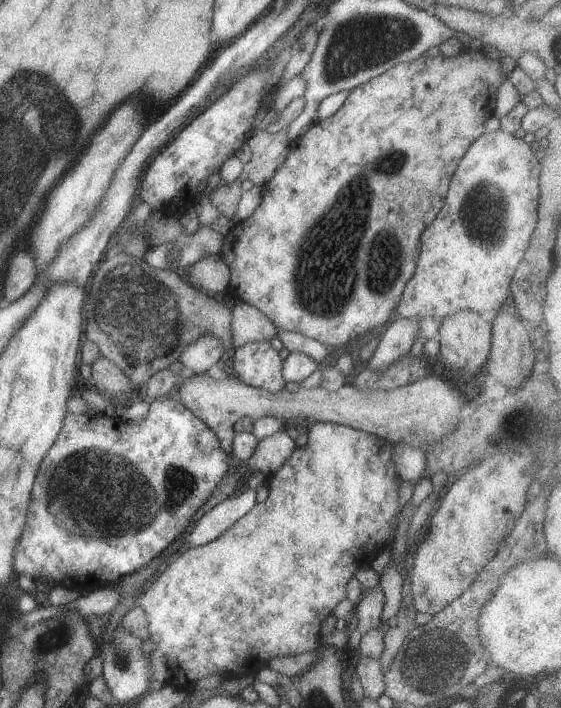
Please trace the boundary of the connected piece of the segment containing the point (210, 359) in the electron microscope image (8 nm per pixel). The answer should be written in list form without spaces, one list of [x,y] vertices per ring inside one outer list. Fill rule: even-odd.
[[[204,334],[196,342],[192,342],[188,348],[184,348],[184,354],[179,361],[189,372],[194,374],[207,374],[214,364],[221,365],[226,346],[216,336]]]

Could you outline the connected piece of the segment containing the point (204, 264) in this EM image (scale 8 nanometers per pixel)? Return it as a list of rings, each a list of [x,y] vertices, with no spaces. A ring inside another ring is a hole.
[[[221,255],[207,256],[193,264],[185,275],[198,290],[222,297],[229,287],[229,268]]]

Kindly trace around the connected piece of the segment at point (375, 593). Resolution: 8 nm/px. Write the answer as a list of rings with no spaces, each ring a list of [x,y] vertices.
[[[380,586],[373,589],[366,589],[363,596],[355,604],[354,614],[356,615],[357,629],[362,635],[370,630],[377,629],[380,624],[380,616],[385,603],[385,594]]]

